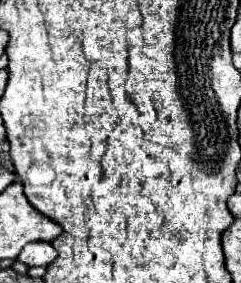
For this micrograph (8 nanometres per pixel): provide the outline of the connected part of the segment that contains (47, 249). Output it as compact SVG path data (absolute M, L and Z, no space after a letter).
M31 242L17 258L27 266L49 266L57 258L57 250L49 242Z

